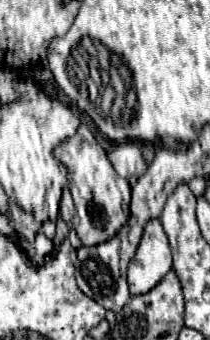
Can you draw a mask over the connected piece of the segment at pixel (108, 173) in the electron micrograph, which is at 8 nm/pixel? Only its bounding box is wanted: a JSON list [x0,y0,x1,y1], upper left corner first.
[55,124,130,246]

